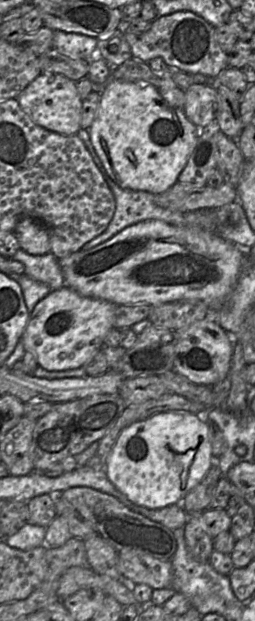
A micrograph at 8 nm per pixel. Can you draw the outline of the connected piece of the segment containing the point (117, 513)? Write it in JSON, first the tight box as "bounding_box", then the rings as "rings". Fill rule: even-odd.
{"bounding_box":[58,487,176,560],"rings":[[[72,487],[58,494],[69,502],[96,533],[117,552],[130,551],[169,560],[176,550],[173,531],[159,522],[128,508],[116,497],[90,487]]]}

